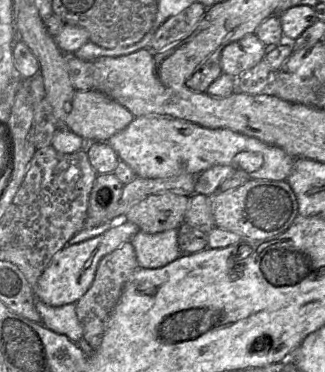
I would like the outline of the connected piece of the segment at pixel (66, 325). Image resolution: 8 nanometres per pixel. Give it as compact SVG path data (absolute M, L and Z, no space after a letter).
M36 300L36 308L41 316L41 323L51 331L67 336L76 344L83 338L83 328L75 304L52 307Z

